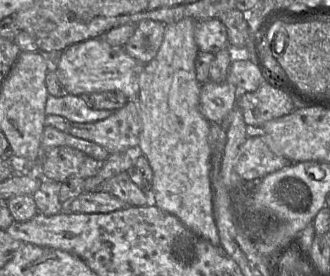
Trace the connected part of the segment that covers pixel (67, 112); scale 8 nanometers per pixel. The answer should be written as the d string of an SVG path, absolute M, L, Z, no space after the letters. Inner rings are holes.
M66 95L63 97L48 96L45 106L46 115L58 115L70 123L89 123L103 120L117 110L96 110L86 105L80 96Z

